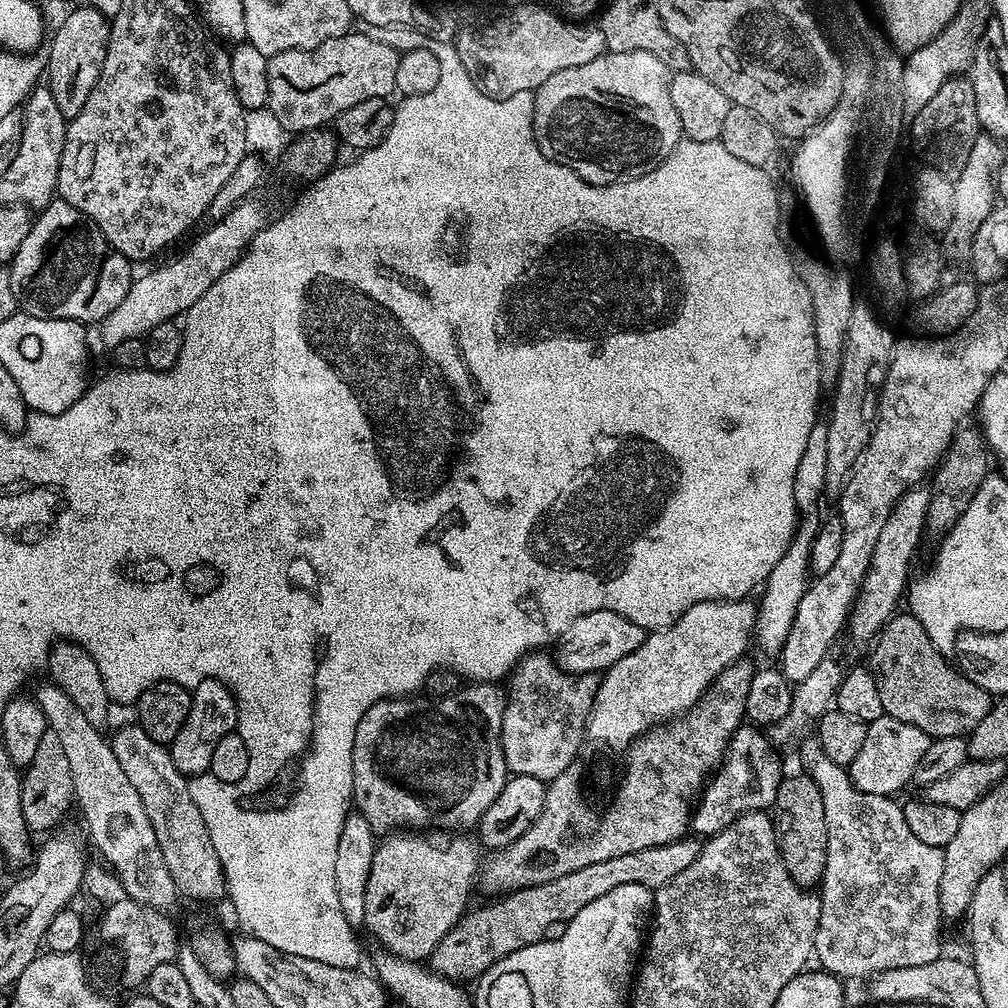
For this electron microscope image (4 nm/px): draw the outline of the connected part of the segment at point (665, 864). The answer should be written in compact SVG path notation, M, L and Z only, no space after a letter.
M681 838L630 854L618 854L614 858L606 858L606 862L593 862L591 866L582 866L582 870L562 874L562 878L554 882L509 892L497 899L500 900L497 904L484 904L481 908L473 907L465 911L460 921L448 931L446 938L442 938L442 942L438 942L432 951L431 971L453 982L475 981L486 970L490 970L490 966L514 954L514 950L522 950L544 939L547 928L553 922L567 924L574 914L578 914L578 910L582 910L582 906L590 906L594 898L602 898L602 894L610 894L610 890L618 886L641 884L659 890L663 884L678 878L678 874L682 874L682 870L686 870L686 866L698 858L701 841L688 839Z

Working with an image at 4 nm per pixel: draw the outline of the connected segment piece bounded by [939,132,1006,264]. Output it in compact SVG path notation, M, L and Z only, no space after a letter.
M981 132L975 139L970 150L969 161L962 174L954 180L954 218L950 218L950 226L946 226L939 237L943 255L956 264L971 261L974 250L974 234L978 234L982 222L992 212L994 207L995 173L1006 162L1001 141L988 133Z

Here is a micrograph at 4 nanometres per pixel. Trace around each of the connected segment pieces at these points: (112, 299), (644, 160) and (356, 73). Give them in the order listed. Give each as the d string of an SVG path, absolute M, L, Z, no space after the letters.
M54 198L45 208L39 209L26 238L22 238L22 246L18 246L11 258L8 273L21 313L42 319L99 322L106 318L106 314L110 314L110 310L114 310L114 306L118 306L118 302L122 302L122 298L126 298L126 290L130 290L134 279L132 268L130 261L122 253L112 249L91 220L87 220L74 206L70 206L70 202Z
M633 48L631 52L610 52L582 66L558 70L537 88L532 101L532 129L538 150L554 162L574 170L587 184L613 184L633 180L658 166L682 139L678 114L670 102L670 70L654 54Z
M349 30L346 35L330 38L316 48L295 48L268 57L268 102L266 107L278 118L285 131L303 134L323 129L335 121L338 114L366 102L370 98L383 100L396 92L395 79L401 53L395 52L384 40L367 32Z

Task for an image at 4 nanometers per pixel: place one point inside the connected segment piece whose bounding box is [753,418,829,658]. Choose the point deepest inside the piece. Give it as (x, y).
(782, 591)

